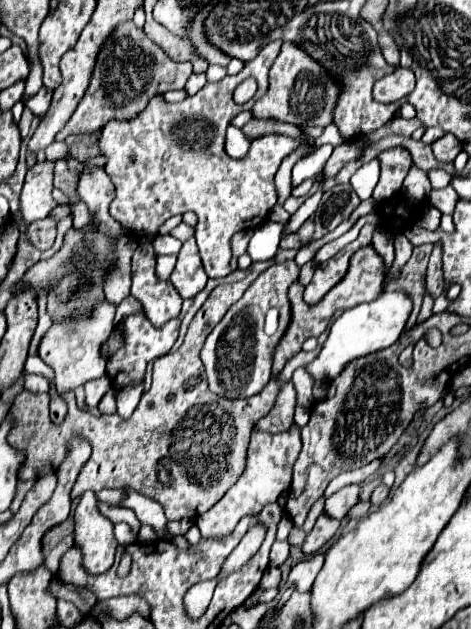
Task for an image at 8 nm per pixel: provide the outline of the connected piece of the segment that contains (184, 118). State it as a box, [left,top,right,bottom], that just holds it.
[101,38,315,278]

